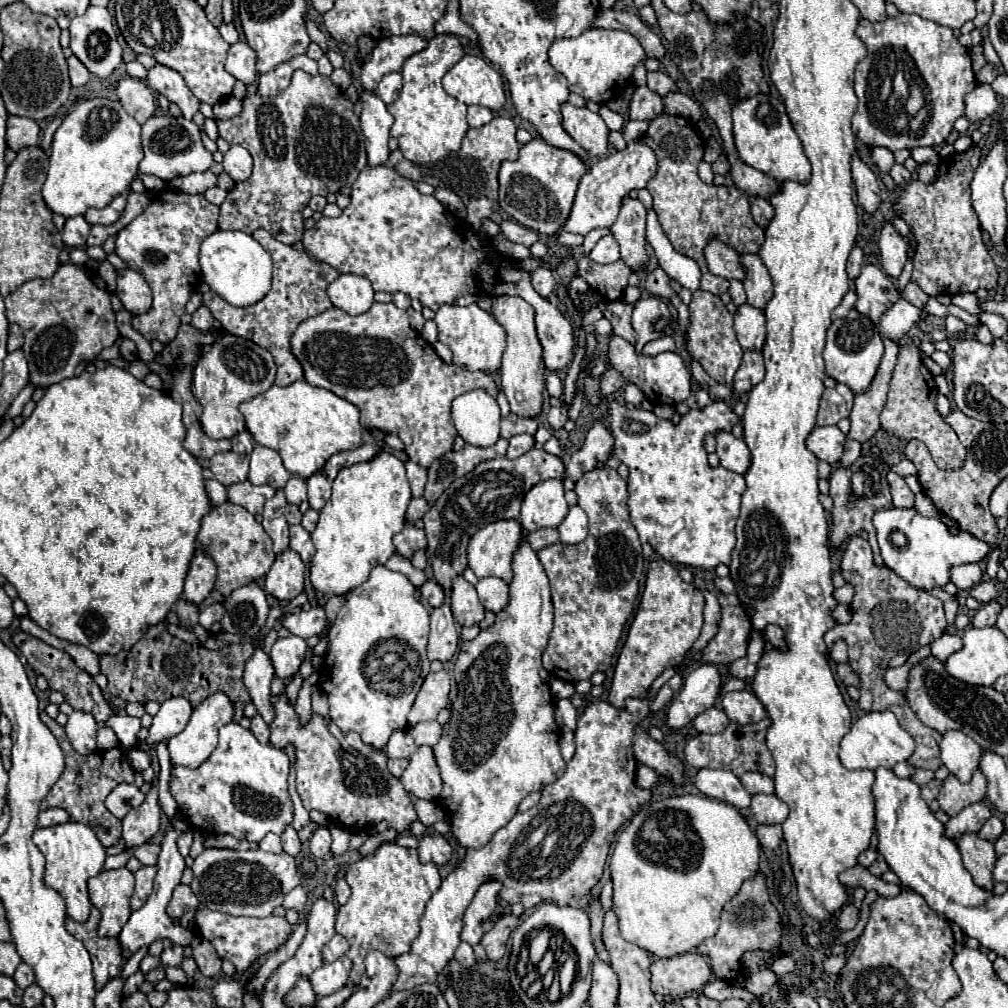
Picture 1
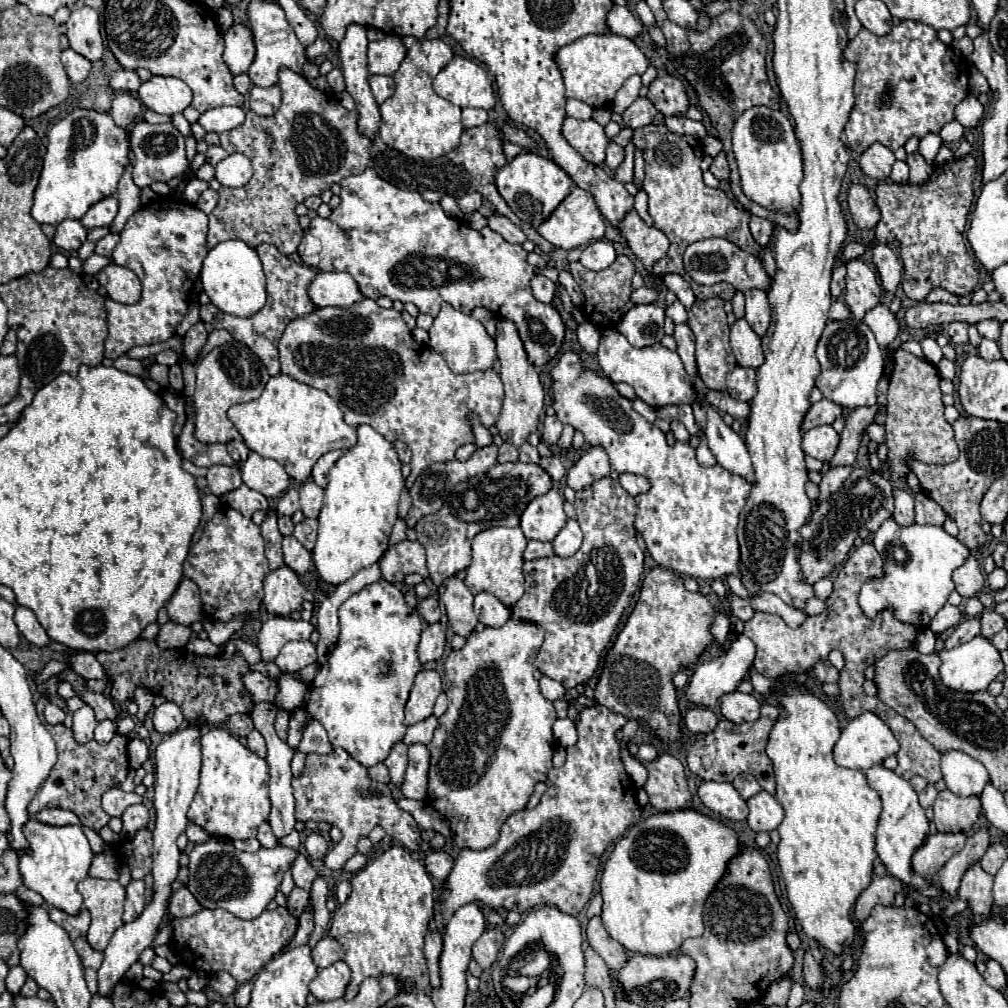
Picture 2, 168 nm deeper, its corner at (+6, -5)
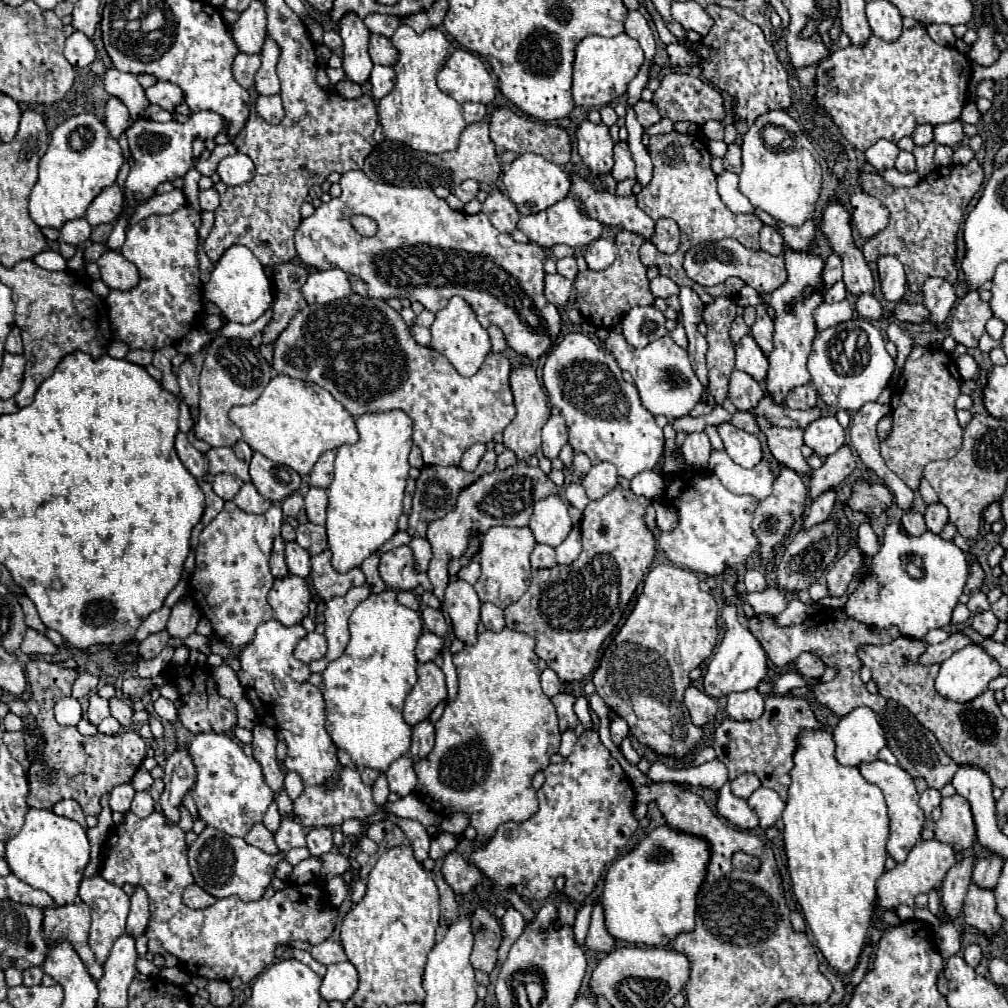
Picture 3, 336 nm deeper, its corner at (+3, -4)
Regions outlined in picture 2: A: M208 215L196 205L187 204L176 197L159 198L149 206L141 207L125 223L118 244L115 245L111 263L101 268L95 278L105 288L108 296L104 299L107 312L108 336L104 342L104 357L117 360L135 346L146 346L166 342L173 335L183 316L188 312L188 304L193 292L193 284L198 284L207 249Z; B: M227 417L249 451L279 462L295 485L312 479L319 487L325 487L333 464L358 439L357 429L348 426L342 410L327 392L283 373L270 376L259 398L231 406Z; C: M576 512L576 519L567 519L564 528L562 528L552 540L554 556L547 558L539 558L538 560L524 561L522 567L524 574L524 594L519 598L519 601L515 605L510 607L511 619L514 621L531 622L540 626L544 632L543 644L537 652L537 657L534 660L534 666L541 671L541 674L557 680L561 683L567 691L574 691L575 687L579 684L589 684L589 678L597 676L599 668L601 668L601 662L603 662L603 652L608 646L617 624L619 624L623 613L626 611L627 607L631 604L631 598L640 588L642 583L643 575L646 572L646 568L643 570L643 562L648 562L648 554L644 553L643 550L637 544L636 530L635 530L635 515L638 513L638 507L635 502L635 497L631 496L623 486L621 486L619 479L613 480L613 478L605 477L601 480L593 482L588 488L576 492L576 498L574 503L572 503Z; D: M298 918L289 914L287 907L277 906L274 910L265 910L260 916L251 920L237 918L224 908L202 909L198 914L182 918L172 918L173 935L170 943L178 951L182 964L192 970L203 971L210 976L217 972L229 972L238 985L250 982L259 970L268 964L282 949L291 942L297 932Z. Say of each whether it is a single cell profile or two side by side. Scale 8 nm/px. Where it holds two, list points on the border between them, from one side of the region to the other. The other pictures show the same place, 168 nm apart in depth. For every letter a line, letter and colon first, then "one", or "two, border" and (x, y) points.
A: two, border (111, 261), (132, 270), (140, 281), (141, 291), (138, 299), (129, 304), (107, 296)
B: two, border (343, 451), (337, 448), (327, 451), (312, 466), (310, 478)
C: two, border (576, 519), (582, 533), (582, 540), (578, 549), (573, 555), (566, 557), (554, 555)
D: one

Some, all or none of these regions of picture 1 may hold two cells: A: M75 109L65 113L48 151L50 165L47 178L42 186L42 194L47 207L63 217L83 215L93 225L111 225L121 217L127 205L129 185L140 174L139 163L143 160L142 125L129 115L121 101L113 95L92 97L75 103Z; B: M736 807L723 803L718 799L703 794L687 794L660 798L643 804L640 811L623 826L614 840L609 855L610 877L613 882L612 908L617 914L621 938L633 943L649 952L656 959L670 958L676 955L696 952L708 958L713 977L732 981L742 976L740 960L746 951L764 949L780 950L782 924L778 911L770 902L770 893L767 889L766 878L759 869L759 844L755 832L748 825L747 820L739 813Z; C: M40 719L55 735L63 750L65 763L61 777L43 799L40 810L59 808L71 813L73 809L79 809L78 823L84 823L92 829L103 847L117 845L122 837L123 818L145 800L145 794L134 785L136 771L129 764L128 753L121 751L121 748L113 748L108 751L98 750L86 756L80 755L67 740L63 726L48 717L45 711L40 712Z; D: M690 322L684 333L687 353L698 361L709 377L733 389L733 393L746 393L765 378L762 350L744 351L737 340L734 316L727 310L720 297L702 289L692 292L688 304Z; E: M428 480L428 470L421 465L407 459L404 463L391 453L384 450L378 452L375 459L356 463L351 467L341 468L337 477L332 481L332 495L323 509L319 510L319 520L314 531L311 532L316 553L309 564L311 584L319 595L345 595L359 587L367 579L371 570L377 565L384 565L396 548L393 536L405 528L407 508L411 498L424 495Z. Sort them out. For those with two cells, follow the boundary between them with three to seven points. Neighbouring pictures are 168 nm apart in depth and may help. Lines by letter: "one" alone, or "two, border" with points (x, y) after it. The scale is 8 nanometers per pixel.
A: two, border (126, 194), (124, 192), (118, 194), (101, 208), (89, 208), (83, 215)
B: two, border (759, 872), (746, 879), (738, 891), (722, 907), (716, 933), (703, 940), (695, 950)
C: two, border (133, 784), (128, 782), (117, 784), (104, 799), (104, 806), (121, 820)
D: two, border (744, 351), (740, 365), (734, 373), (732, 387)
E: two, border (404, 463), (405, 475), (412, 497)

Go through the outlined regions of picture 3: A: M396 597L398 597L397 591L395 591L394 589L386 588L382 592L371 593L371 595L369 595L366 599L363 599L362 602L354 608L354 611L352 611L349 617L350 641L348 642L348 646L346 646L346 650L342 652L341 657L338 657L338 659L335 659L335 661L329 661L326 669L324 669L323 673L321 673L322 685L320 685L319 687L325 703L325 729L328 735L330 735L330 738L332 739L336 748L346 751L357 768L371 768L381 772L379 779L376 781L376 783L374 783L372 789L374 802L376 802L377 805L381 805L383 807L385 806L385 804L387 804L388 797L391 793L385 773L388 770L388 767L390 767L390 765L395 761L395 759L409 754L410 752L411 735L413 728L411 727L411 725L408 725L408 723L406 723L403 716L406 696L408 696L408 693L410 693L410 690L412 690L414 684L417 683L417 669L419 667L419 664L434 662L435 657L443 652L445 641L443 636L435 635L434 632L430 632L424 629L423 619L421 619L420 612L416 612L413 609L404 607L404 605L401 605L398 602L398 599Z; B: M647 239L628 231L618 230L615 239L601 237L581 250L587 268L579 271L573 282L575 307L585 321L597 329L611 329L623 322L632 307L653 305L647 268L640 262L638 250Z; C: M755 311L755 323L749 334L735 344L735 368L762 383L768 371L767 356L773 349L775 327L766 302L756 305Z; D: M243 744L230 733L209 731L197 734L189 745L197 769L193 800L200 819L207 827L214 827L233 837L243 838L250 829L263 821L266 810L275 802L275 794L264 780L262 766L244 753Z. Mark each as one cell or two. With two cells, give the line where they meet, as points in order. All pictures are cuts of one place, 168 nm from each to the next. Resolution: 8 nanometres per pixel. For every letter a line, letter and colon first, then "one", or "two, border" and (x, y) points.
A: two, border (424, 629), (416, 641), (414, 650), (415, 658), (419, 663)
B: two, border (614, 239), (616, 253), (613, 261), (602, 270), (587, 268)
C: two, border (749, 334), (759, 348), (767, 355)
D: one

